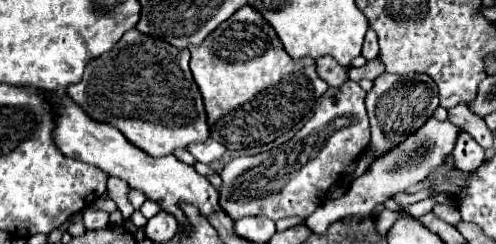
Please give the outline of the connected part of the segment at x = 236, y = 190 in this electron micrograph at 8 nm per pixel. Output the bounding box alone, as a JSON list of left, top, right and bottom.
[221,81,371,221]

